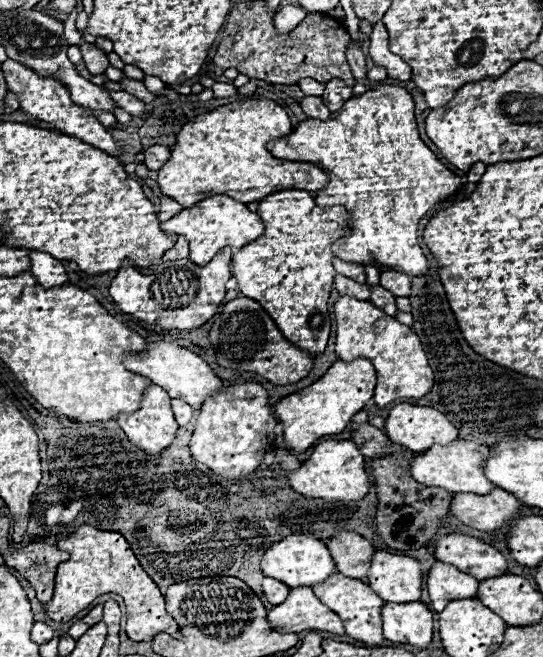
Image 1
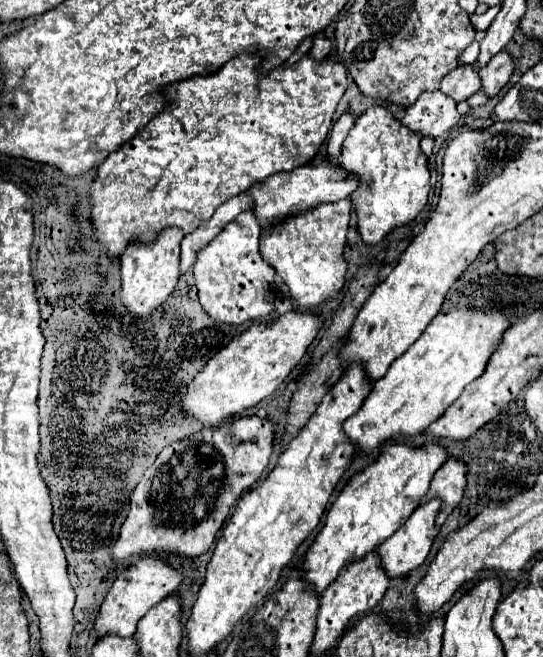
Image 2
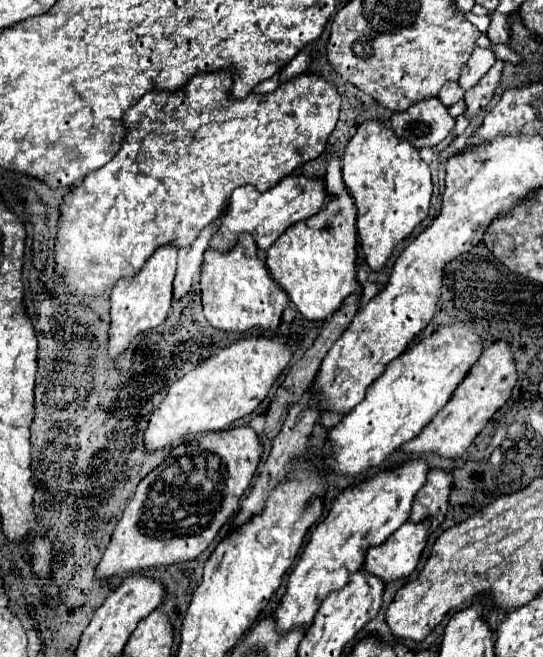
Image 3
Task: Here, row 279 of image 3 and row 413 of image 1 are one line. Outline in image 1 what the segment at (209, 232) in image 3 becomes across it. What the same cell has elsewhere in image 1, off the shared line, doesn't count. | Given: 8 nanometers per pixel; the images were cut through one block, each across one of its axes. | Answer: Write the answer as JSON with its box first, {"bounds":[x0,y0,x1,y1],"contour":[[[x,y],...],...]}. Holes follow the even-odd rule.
{"bounds":[172,400,194,426],"contour":[[[172,400],[172,410],[174,410],[174,416],[176,416],[176,422],[180,426],[186,426],[192,418],[194,418],[194,410],[184,402],[184,400]]]}

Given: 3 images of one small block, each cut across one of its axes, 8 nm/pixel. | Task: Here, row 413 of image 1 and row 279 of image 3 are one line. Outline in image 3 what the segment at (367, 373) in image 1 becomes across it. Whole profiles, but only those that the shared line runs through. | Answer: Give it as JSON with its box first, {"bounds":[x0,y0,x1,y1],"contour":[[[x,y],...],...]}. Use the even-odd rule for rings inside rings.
{"bounds":[266,158,362,320],"contour":[[[334,158],[328,164],[326,174],[328,204],[314,216],[292,224],[268,250],[266,266],[272,278],[290,296],[294,308],[310,320],[330,318],[342,306],[350,294],[360,294],[362,284],[356,280],[356,206],[342,182],[340,160]]]}

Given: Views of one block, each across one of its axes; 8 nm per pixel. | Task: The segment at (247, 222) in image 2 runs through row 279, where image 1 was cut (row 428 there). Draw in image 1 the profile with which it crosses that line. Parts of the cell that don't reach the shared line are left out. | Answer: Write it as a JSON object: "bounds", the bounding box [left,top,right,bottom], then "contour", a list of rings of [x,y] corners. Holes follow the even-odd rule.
{"bounds":[190,382,276,480],"contour":[[[232,382],[226,392],[218,392],[218,396],[212,396],[202,406],[190,438],[190,452],[196,462],[208,466],[218,476],[240,480],[260,466],[274,442],[274,428],[276,418],[268,404],[266,390],[256,382]]]}

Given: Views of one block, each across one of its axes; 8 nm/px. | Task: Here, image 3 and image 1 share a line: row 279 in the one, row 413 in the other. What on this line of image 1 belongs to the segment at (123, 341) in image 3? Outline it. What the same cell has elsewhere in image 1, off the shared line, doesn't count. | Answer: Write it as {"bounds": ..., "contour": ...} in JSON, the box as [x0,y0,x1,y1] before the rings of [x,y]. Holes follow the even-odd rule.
{"bounds":[118,384,178,456],"contour":[[[150,384],[144,392],[140,410],[134,414],[120,414],[118,424],[128,440],[150,456],[160,456],[172,444],[178,430],[170,408],[170,396],[156,384]]]}

